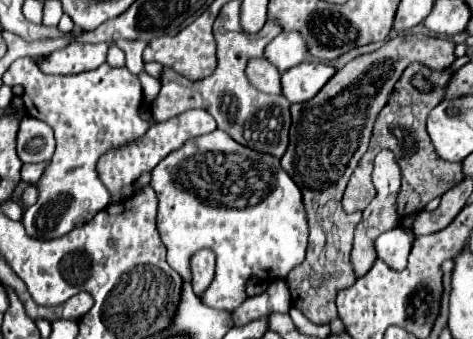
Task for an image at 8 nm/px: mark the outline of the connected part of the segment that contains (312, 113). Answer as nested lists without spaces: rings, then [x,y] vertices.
[[[423,34],[395,36],[379,50],[351,60],[323,86],[315,98],[305,104],[291,106],[293,124],[289,132],[289,148],[281,158],[281,166],[285,166],[285,172],[303,192],[311,234],[307,258],[289,272],[287,284],[293,306],[299,308],[307,318],[313,318],[313,322],[331,322],[331,318],[337,316],[337,292],[357,280],[349,262],[349,252],[361,214],[345,214],[341,198],[349,176],[367,150],[377,114],[387,104],[395,82],[411,62],[419,58],[433,58],[433,70],[445,70],[455,62],[455,46],[457,44],[451,40]]]

